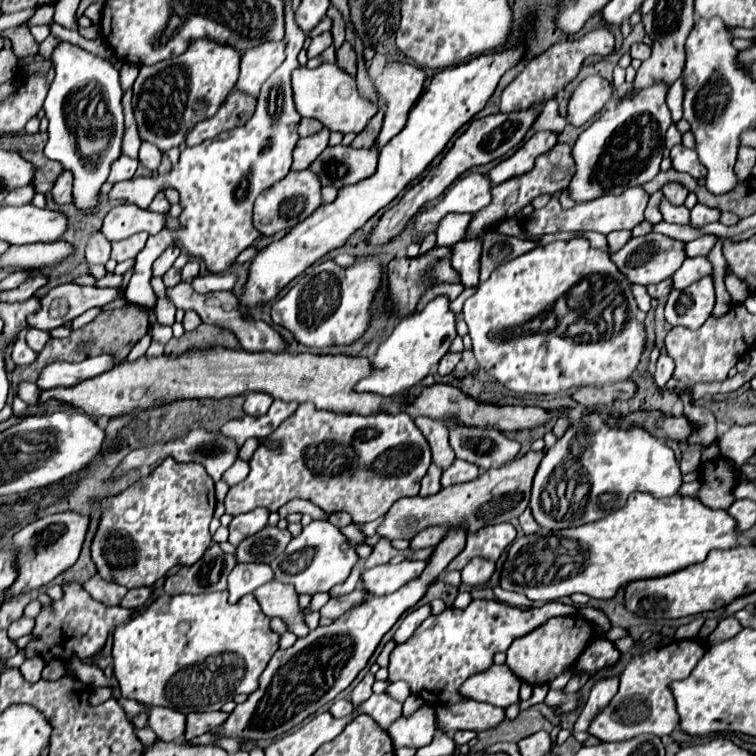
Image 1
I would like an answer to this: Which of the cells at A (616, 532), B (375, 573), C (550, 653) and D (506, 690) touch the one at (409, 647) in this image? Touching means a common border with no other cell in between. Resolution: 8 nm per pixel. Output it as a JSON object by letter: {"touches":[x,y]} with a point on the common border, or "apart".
{"A":{"touches":[549,601]},"B":"apart","C":{"touches":[538,626]},"D":{"touches":[469,677]}}

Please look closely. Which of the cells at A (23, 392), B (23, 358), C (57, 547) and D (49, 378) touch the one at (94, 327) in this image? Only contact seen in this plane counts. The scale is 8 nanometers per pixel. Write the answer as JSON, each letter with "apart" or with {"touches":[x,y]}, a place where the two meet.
{"A":{"touches":[24,381]},"B":{"touches":[29,363]},"C":"apart","D":{"touches":[75,362]}}

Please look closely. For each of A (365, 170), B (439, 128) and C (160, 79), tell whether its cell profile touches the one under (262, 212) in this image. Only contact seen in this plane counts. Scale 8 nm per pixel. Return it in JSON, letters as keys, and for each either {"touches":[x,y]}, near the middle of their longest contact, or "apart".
{"A":{"touches":[317,176]},"B":{"touches":[307,217]},"C":"apart"}

